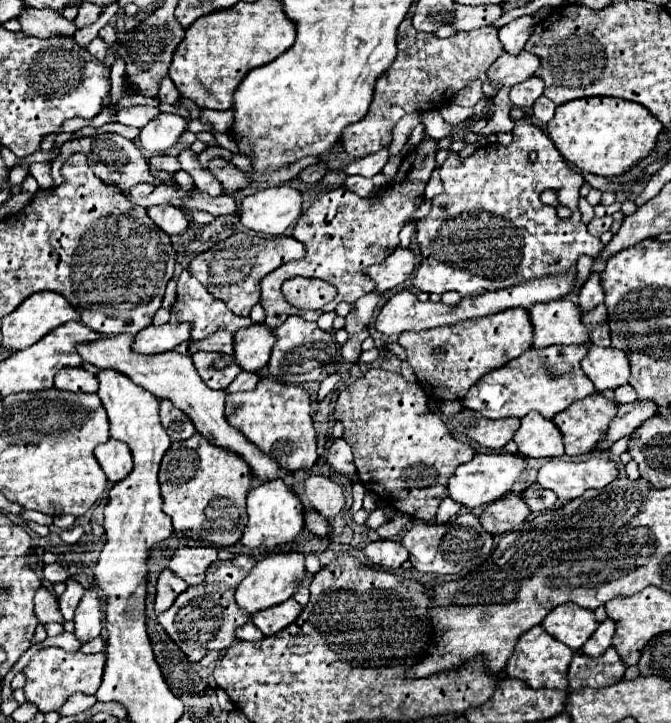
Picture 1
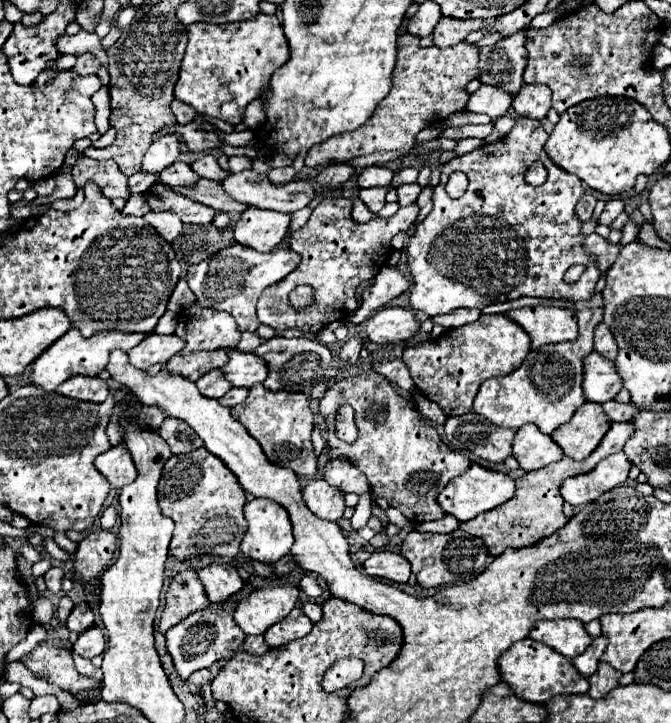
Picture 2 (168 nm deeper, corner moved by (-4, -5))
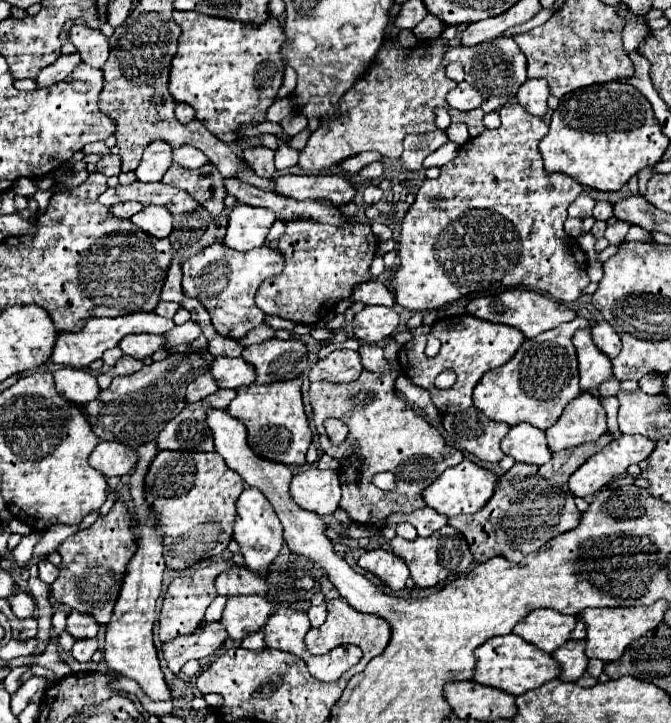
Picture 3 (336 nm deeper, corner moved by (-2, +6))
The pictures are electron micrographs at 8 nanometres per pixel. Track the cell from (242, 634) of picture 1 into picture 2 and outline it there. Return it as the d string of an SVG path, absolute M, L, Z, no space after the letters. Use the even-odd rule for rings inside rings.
M247 636L243 642L243 650L249 654L265 654L269 650L263 636Z

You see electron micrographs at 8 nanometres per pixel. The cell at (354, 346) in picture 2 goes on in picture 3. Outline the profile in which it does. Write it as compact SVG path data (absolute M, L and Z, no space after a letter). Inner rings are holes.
M335 351L327 359L317 361L309 371L309 381L349 383L361 375L363 367L355 351Z

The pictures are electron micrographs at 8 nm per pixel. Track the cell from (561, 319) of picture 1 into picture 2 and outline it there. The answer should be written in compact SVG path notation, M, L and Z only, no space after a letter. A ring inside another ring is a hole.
M533 306L509 310L507 316L529 334L531 348L571 342L577 338L577 316L569 308Z

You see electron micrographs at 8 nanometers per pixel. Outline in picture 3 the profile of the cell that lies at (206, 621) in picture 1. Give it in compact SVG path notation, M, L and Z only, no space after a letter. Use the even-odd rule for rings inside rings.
M211 623L207 627L199 627L197 633L187 637L177 637L163 645L163 657L173 673L179 673L179 669L191 661L191 659L203 659L213 655L223 643L227 641L227 633L223 625Z

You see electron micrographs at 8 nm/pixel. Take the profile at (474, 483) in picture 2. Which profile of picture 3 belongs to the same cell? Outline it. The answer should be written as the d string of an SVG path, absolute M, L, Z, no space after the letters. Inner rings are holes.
M463 459L459 465L443 471L441 477L437 477L429 487L425 487L421 497L427 503L427 507L435 509L437 513L441 513L445 517L453 517L459 513L477 513L493 495L495 483L497 483L495 473L471 463L469 459Z

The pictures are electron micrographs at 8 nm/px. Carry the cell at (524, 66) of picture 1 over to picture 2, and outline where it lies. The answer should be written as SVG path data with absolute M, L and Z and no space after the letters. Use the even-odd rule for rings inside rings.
M481 84L481 88L471 94L467 110L487 114L491 116L491 120L497 120L507 114L511 100L513 96L507 96L507 92L503 92L501 88L491 88L491 84Z

